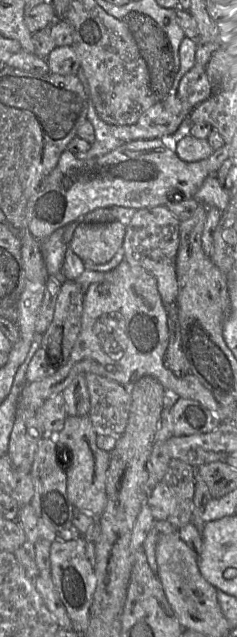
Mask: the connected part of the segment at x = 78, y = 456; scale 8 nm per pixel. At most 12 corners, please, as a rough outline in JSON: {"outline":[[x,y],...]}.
{"outline":[[88,414],[50,434],[67,456],[67,493],[96,518],[107,502],[111,452]]}

